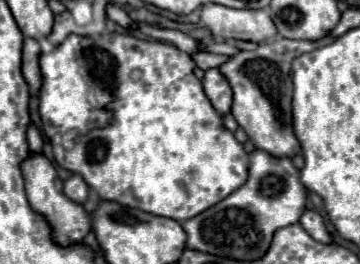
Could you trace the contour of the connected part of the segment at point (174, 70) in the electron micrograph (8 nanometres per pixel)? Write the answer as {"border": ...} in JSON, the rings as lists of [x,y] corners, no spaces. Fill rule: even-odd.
{"border":[[[102,33],[102,35],[94,35],[94,37],[80,37],[80,35],[70,35],[62,45],[58,45],[52,53],[42,53],[40,55],[40,73],[42,73],[42,87],[38,91],[38,109],[40,109],[40,117],[42,117],[42,131],[44,135],[50,139],[52,147],[54,147],[54,157],[56,163],[72,173],[78,173],[84,177],[84,181],[102,197],[108,201],[116,201],[124,207],[134,207],[134,209],[142,209],[146,213],[158,215],[158,217],[168,217],[174,219],[178,223],[196,217],[198,213],[210,209],[212,205],[216,205],[218,201],[226,199],[232,191],[236,191],[248,177],[248,153],[244,151],[244,147],[234,139],[232,131],[228,131],[222,123],[222,115],[216,113],[216,109],[212,107],[212,103],[208,101],[208,97],[204,95],[202,83],[200,79],[194,77],[192,73],[194,69],[194,61],[190,59],[188,53],[176,49],[174,45],[166,45],[162,41],[142,41],[136,39],[130,33]],[[68,131],[78,131],[78,139],[76,145],[72,149],[64,149],[62,147],[62,135],[66,135]]]}

